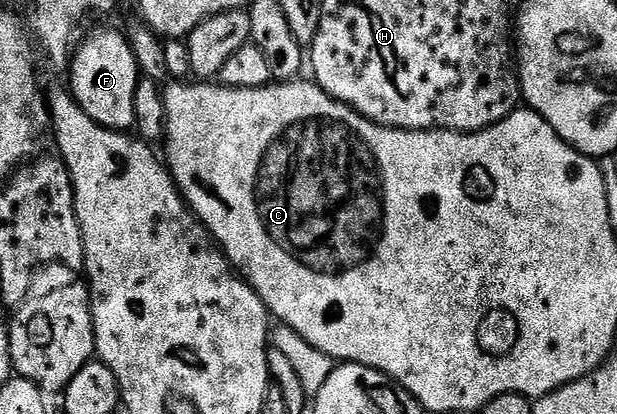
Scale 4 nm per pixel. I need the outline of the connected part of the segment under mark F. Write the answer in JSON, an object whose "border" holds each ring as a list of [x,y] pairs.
{"border":[[[113,29],[95,30],[90,41],[85,39],[78,44],[71,57],[72,65],[73,70],[70,71],[69,77],[73,80],[71,92],[77,101],[77,105],[83,107],[83,111],[87,111],[87,115],[91,115],[91,119],[95,119],[95,123],[99,123],[103,127],[118,131],[132,130],[135,125],[136,87],[143,74],[137,68],[137,60],[132,47],[129,45],[128,36],[124,32],[116,33]]]}

